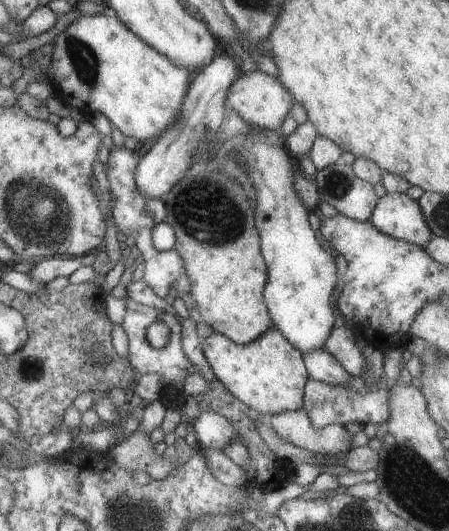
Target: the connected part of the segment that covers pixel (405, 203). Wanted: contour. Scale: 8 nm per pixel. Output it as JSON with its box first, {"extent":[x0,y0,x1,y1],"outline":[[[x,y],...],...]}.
{"extent":[368,192,432,248],"outline":[[[385,192],[368,219],[382,234],[424,248],[432,238],[417,200],[401,192]]]}

